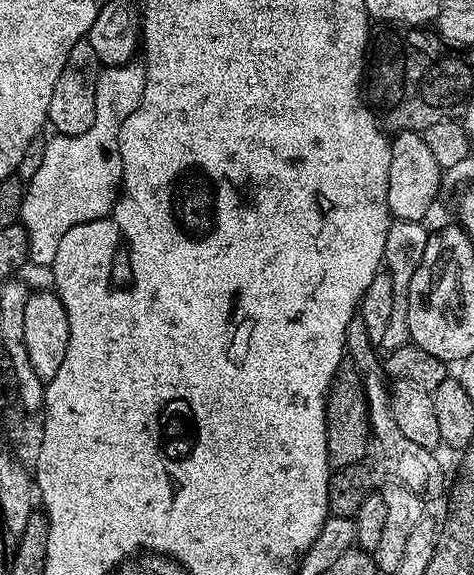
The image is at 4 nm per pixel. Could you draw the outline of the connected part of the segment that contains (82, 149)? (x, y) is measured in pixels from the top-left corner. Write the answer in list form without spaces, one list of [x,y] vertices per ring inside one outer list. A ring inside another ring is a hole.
[[[141,62],[102,67],[95,86],[95,122],[91,130],[78,136],[50,135],[45,140],[43,162],[27,182],[21,203],[19,223],[29,235],[29,260],[52,265],[59,242],[70,235],[72,228],[101,220],[110,215],[121,191],[123,162],[117,149],[119,130],[143,102],[145,65]]]

